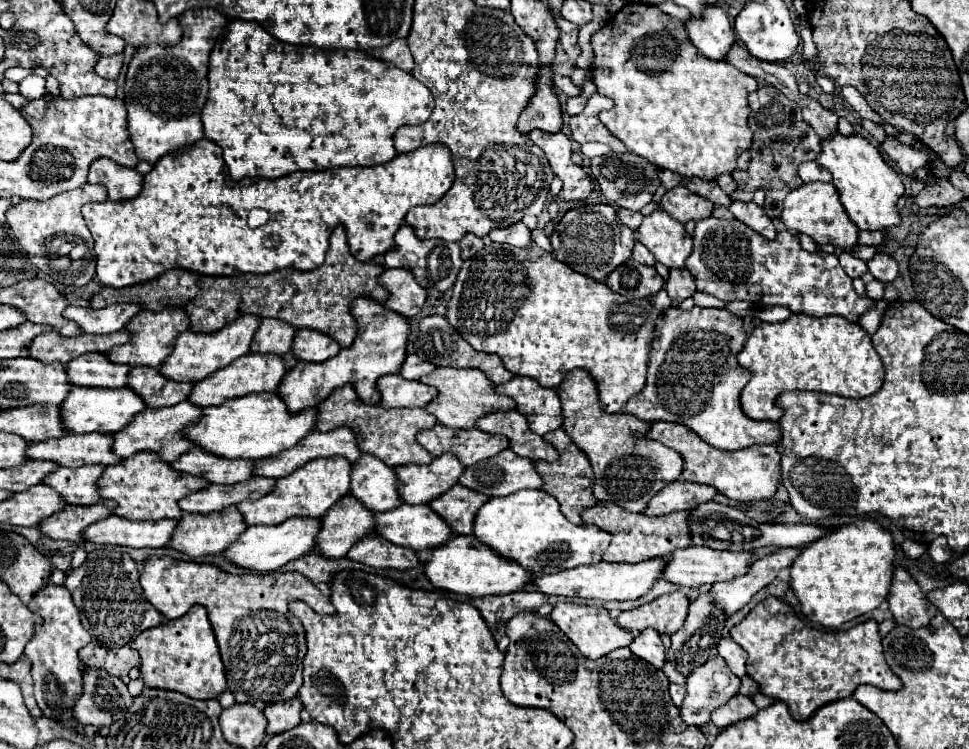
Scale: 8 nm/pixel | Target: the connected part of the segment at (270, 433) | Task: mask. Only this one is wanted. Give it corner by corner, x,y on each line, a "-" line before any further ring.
255,393
231,399
229,403
221,403
221,407
205,407
203,419
195,425
185,427
183,435
193,441
193,445
211,455
225,459
259,461
297,445
297,441
313,431
315,417
315,407
305,409
299,415
291,415
277,393

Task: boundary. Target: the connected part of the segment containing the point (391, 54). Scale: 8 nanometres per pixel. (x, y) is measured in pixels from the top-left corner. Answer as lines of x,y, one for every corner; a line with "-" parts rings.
397,39
397,41
393,41
389,47
377,49
377,51
375,51
375,57
381,59
381,61
387,61
387,63
393,63
393,65
401,67
401,69
407,71
407,73
409,73
409,71
413,69
413,65
415,65
405,39

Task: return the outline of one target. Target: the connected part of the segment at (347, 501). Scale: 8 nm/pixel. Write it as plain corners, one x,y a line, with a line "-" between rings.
345,495
321,519
315,551
325,559
341,559
367,533
373,531
373,513

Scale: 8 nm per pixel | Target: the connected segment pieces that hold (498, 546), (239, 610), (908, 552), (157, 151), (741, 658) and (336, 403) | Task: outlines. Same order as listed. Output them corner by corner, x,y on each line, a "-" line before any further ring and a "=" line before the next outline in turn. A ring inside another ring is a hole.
521,489
507,497
491,497
475,515
473,535
499,557
503,555
503,559
519,563
537,577
599,563
613,539
613,535
593,525
569,523
561,515
559,503
539,489
=
151,557
143,563
141,587
149,603
165,619
179,619
193,605
203,605
207,609
221,649
227,689
235,695
237,703
263,701
265,705
271,705
297,697
303,683
301,671
307,645
301,621
297,621
287,607
291,601
305,601
323,615
335,613
329,597
325,597
315,583
297,571
229,575
205,563
179,563
171,557
-
261,611
273,611
273,633
259,633
257,621
=
905,539
905,545
901,545
901,549
903,549
903,553
905,553
907,559
919,559
927,551
927,547
917,545
915,541
909,541
909,539
=
211,7
189,9
179,17
183,37
177,45
137,47
125,81
125,107
129,113
129,133
137,157
157,163
163,155
203,139
201,111
207,101
207,63
213,43
223,33
227,17
=
721,639
719,645
717,645
717,651
719,651
719,655
727,661
727,665
731,667
731,671
733,671
737,677
743,677
743,675
745,675
747,655
745,655
745,651
743,651
733,639
=
351,385
333,391
323,403
319,403
319,407
321,415
317,417
317,431
329,431
347,425
357,435
359,449
363,453
379,457
389,467
401,467
407,463
427,465
433,461
429,451
425,451
415,439
417,431
433,427
437,423
437,419
433,419
433,415
429,415
425,409
381,409
373,405
363,405

